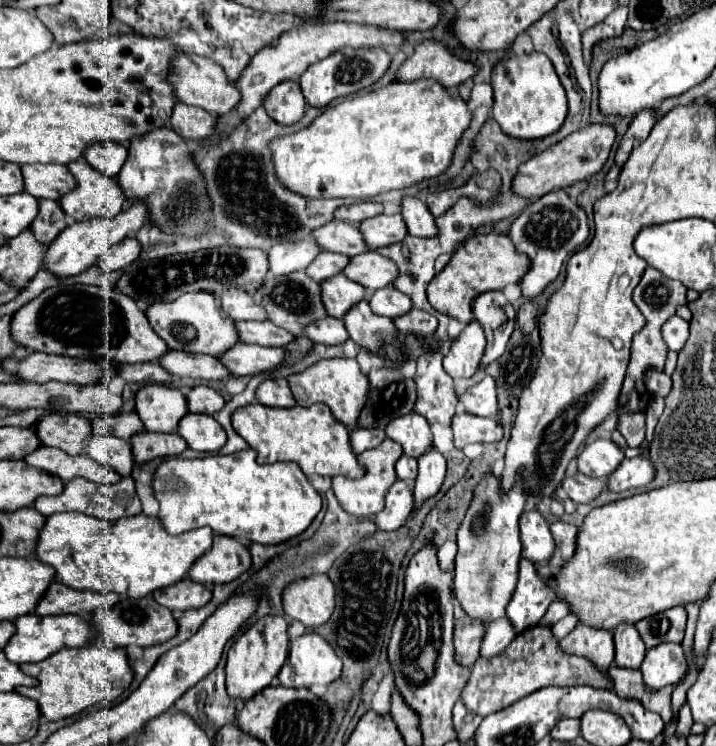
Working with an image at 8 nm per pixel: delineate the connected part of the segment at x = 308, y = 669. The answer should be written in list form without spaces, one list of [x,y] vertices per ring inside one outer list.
[[[317,632],[303,634],[289,645],[289,656],[279,672],[283,686],[329,686],[341,676],[341,660]]]

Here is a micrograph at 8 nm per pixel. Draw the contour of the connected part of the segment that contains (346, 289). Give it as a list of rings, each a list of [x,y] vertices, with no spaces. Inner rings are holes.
[[[339,274],[331,280],[325,280],[321,284],[323,288],[323,302],[333,318],[343,318],[355,304],[367,298],[367,292],[361,284],[355,284],[345,274]]]

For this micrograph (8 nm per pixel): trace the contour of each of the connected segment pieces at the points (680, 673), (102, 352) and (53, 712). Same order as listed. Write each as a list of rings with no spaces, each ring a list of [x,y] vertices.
[[[659,644],[659,648],[647,650],[641,664],[643,680],[649,688],[675,686],[687,672],[687,658],[681,644]]]
[[[59,284],[55,288],[45,290],[41,296],[31,300],[31,304],[23,306],[13,316],[13,338],[17,344],[59,356],[87,356],[89,360],[95,358],[109,358],[119,364],[137,364],[137,362],[155,362],[169,352],[167,344],[153,332],[145,314],[137,308],[135,300],[123,296],[119,290],[105,290],[99,286],[83,286],[83,284]]]
[[[93,644],[81,650],[63,648],[63,652],[57,652],[55,656],[43,660],[41,664],[23,664],[21,670],[37,678],[39,684],[33,688],[21,686],[15,692],[33,698],[47,720],[61,720],[61,718],[75,716],[97,702],[113,702],[133,682],[133,670],[129,666],[125,650],[99,648]]]

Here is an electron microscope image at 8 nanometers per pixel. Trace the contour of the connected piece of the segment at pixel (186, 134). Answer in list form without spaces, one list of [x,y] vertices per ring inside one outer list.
[[[183,102],[175,106],[175,112],[169,120],[171,128],[187,142],[199,142],[211,138],[217,132],[215,122],[217,122],[215,116],[211,116],[209,112],[203,112],[201,108],[195,106],[185,106]]]

